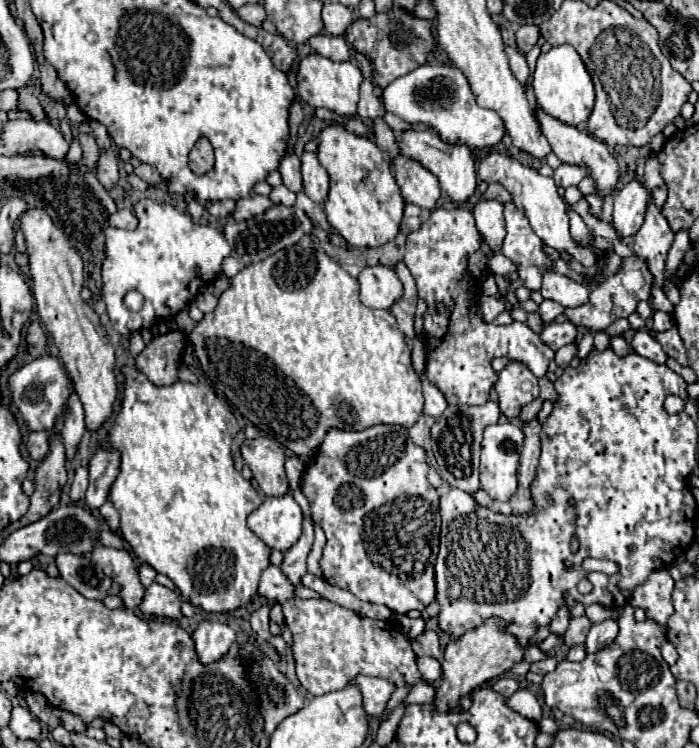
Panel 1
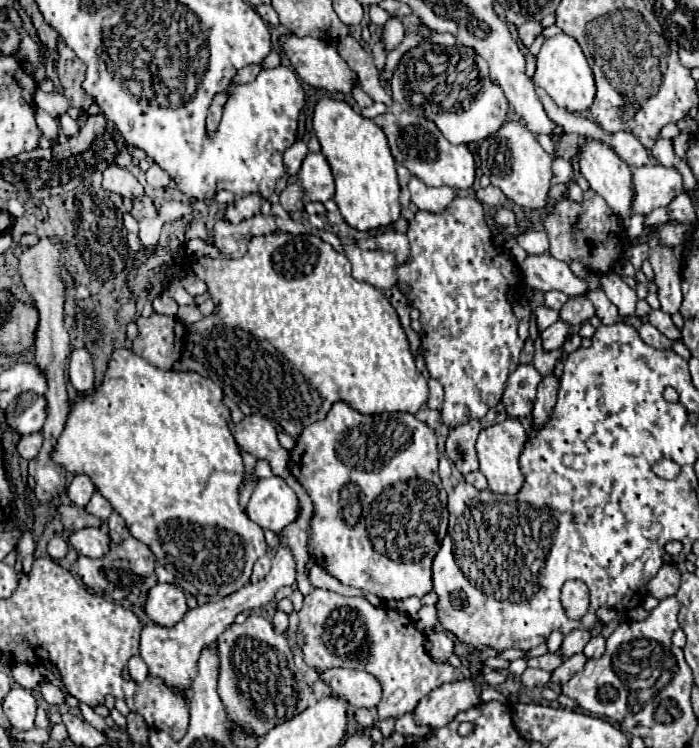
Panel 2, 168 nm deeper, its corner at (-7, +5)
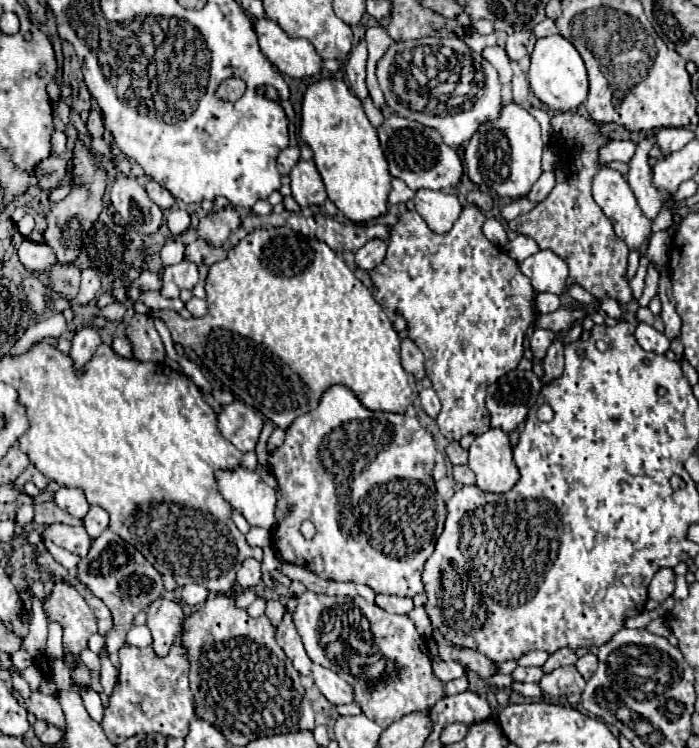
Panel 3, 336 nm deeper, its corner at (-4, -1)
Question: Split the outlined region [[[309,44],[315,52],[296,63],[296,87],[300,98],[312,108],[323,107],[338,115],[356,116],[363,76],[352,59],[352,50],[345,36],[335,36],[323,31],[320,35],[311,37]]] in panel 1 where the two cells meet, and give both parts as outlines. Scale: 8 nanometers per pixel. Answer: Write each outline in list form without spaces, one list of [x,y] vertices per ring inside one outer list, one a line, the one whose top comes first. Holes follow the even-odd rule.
[[[323,31],[320,35],[311,37],[309,44],[316,53],[332,61],[344,62],[352,59],[352,50],[345,36],[335,36]]]
[[[314,52],[306,55],[304,59],[298,60],[296,65],[298,66],[296,73],[297,92],[309,106],[311,105],[312,108],[323,107],[346,117],[356,116],[363,76],[353,59],[336,62]]]

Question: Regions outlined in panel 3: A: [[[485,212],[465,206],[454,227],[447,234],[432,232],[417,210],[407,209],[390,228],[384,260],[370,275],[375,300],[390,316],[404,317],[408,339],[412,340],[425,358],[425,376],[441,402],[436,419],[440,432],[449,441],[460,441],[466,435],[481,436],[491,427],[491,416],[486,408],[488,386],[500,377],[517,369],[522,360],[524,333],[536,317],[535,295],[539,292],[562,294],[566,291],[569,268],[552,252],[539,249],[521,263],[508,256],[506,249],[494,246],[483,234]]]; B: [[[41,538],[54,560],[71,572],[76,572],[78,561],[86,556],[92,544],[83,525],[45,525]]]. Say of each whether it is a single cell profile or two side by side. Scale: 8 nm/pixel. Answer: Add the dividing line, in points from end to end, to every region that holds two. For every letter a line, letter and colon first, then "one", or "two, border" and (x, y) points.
A: two, border (519, 263), (519, 269), (531, 283), (531, 287), (536, 293)
B: two, border (44, 542), (50, 540), (76, 553), (81, 558)

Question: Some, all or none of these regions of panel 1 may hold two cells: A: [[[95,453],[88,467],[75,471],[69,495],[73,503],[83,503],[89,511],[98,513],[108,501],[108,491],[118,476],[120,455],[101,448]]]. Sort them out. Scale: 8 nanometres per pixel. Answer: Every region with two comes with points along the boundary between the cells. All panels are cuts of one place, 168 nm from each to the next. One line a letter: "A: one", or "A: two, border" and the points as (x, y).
A: two, border (87, 467), (88, 484), (83, 502)

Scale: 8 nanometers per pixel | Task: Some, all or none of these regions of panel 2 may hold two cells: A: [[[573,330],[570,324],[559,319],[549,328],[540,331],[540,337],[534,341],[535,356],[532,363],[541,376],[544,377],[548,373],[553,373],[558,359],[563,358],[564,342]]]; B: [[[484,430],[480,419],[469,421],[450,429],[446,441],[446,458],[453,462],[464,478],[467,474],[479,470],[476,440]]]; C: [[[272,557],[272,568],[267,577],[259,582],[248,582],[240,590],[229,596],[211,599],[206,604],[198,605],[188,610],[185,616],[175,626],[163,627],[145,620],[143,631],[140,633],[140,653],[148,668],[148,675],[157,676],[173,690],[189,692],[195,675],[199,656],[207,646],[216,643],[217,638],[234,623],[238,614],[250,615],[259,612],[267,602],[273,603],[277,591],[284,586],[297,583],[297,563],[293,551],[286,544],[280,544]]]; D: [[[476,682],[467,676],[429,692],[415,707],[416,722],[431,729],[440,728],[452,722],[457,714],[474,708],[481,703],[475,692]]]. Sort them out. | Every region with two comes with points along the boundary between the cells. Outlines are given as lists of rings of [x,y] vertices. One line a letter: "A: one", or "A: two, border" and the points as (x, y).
A: two, border (540, 337), (541, 345), (546, 350), (561, 349)
B: one
C: one
D: one

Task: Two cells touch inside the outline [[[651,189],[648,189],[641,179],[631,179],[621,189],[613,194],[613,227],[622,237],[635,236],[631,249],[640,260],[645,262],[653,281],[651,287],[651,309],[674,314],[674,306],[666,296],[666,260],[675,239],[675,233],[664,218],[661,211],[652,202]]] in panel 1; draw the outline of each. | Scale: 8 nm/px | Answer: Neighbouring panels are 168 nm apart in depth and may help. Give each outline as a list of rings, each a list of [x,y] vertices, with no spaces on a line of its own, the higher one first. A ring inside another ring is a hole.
[[[631,179],[613,194],[613,227],[622,237],[635,236],[653,200],[641,179]]]
[[[651,202],[646,216],[635,233],[631,249],[640,260],[645,262],[653,281],[651,287],[651,309],[674,314],[674,306],[666,296],[666,260],[675,239],[675,233],[664,218],[655,203]]]

